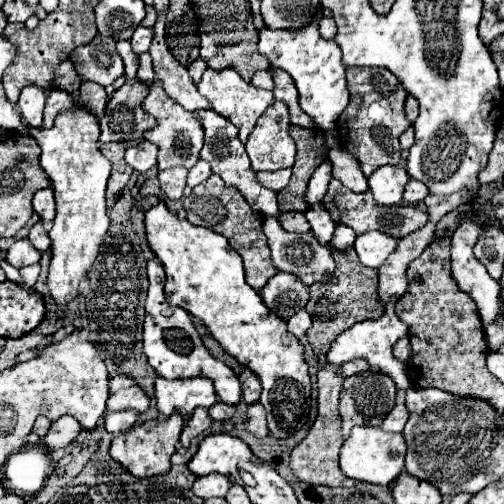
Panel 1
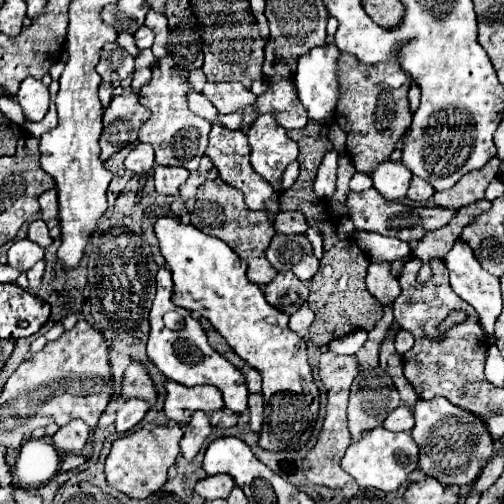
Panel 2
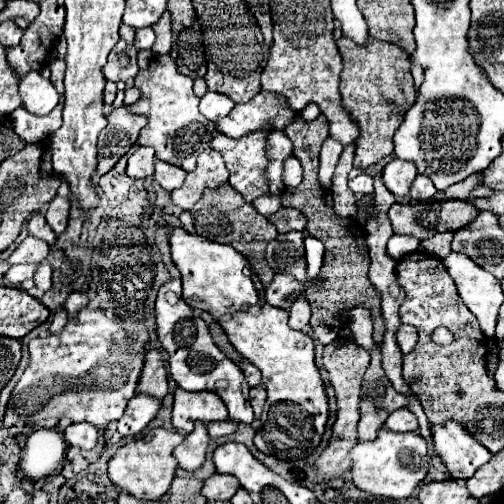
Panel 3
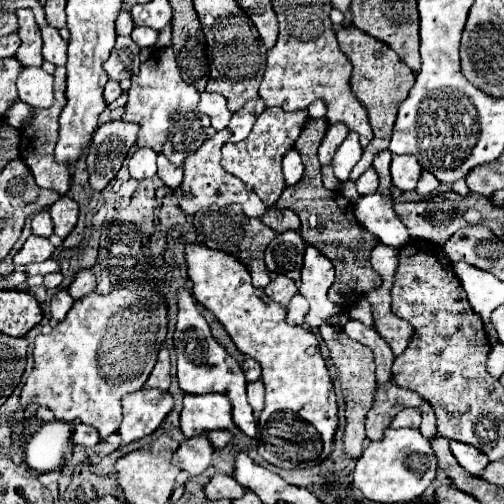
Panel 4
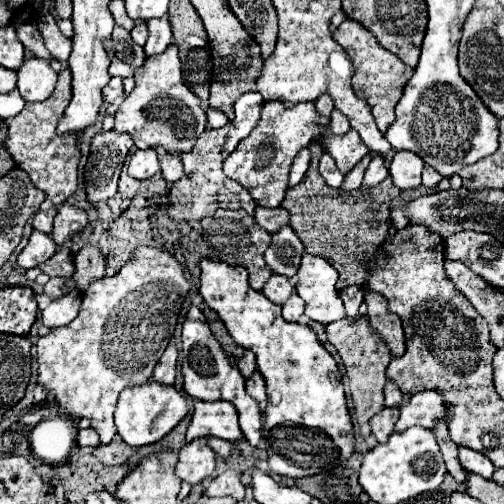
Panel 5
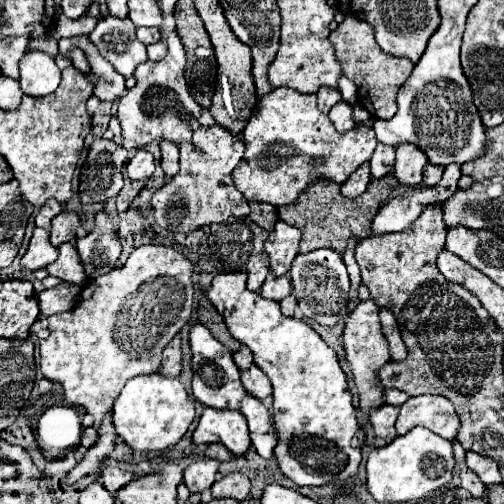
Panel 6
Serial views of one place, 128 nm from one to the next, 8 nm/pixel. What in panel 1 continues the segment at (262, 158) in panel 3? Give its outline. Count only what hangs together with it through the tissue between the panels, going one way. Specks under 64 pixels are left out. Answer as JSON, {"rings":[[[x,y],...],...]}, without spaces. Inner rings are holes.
{"rings":[[[204,110],[204,112],[198,112],[200,114],[200,120],[204,124],[204,130],[206,130],[206,140],[204,140],[204,148],[200,152],[200,158],[204,158],[210,166],[212,166],[212,172],[218,174],[226,186],[234,186],[242,192],[242,196],[246,198],[246,202],[256,210],[256,212],[262,212],[264,216],[280,216],[280,210],[278,210],[278,202],[276,202],[276,192],[268,190],[268,188],[262,188],[256,180],[256,174],[252,172],[250,168],[250,160],[248,160],[248,154],[244,152],[244,144],[238,140],[238,128],[222,118],[220,114],[216,114],[214,110]]]}

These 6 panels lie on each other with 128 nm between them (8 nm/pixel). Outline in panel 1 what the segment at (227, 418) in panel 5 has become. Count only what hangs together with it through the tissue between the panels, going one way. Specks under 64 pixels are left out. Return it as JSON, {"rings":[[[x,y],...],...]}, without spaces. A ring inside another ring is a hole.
{"rings":[[[156,378],[156,402],[158,410],[164,416],[182,414],[184,420],[192,416],[192,412],[202,406],[210,408],[218,402],[214,384],[204,378],[196,380],[168,380]]]}

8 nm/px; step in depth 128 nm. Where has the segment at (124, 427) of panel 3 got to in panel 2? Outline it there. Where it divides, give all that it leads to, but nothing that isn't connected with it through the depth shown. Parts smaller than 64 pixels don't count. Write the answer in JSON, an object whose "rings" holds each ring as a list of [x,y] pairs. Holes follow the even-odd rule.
{"rings":[[[132,398],[122,402],[122,406],[116,412],[116,432],[124,434],[128,430],[132,430],[150,410],[150,404],[140,400],[140,398]]]}

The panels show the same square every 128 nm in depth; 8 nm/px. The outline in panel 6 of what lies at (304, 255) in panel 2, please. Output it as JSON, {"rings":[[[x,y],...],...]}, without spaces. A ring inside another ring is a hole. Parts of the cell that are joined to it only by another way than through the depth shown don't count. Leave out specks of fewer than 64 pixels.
{"rings":[[[276,220],[274,230],[268,234],[264,242],[264,248],[270,256],[270,270],[276,276],[288,272],[292,260],[298,254],[298,244],[300,244],[300,230],[282,220]]]}

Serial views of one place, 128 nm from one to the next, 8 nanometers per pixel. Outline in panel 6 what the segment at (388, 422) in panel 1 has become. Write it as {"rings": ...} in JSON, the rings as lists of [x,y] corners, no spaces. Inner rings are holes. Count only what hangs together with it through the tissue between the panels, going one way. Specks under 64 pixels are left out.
{"rings":[[[414,396],[400,406],[396,430],[398,434],[406,434],[416,426],[424,426],[434,434],[454,442],[460,430],[460,420],[452,408],[452,402],[444,396]]]}

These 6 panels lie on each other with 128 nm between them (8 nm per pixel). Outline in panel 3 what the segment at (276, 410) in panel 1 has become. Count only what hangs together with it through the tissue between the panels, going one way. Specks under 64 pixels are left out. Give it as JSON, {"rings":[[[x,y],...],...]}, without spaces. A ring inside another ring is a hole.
{"rings":[[[174,230],[170,234],[170,246],[172,246],[172,258],[176,268],[182,274],[182,286],[184,286],[184,300],[188,306],[210,312],[214,320],[224,328],[224,332],[230,338],[230,344],[254,366],[262,372],[262,384],[268,390],[268,400],[264,404],[262,412],[262,426],[256,432],[254,444],[260,452],[270,454],[278,460],[304,460],[308,458],[314,448],[318,448],[326,422],[328,422],[328,396],[324,390],[324,382],[320,376],[320,370],[314,362],[314,342],[308,334],[300,330],[292,330],[288,326],[288,310],[274,308],[264,298],[264,286],[252,272],[248,260],[240,256],[234,248],[228,248],[228,244],[216,244],[212,240],[192,236],[184,230]]]}

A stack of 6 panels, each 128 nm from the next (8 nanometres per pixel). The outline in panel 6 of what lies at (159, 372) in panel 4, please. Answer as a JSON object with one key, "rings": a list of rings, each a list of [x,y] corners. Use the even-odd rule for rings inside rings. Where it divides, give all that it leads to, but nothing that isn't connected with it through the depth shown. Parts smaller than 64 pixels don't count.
{"rings":[[[176,336],[166,348],[164,348],[164,360],[162,360],[162,368],[160,368],[160,374],[164,376],[172,376],[176,378],[182,370],[182,342],[180,338]]]}

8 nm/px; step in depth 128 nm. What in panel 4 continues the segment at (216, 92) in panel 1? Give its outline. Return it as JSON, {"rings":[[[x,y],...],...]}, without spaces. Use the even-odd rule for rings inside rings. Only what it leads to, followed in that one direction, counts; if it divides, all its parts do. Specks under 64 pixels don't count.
{"rings":[[[208,92],[200,94],[198,108],[200,108],[200,112],[204,112],[204,114],[210,116],[214,130],[226,128],[228,122],[230,122],[230,118],[232,118],[232,112],[228,110],[226,100],[220,94],[208,94]]]}

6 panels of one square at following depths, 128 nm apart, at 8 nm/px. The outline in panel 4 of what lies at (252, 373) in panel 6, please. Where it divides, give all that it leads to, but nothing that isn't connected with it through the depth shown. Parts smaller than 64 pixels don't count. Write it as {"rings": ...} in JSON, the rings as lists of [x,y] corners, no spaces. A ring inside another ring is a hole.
{"rings":[[[262,380],[248,382],[248,402],[254,408],[254,414],[258,416],[264,408],[264,384],[262,384]]]}

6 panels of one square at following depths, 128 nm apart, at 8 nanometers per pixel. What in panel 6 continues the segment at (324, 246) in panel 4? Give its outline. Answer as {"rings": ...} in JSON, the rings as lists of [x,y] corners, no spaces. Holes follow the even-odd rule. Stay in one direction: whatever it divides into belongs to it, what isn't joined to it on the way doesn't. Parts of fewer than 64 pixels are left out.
{"rings":[[[390,172],[380,180],[372,180],[368,190],[362,196],[348,200],[340,194],[338,184],[314,184],[312,188],[308,188],[308,192],[300,194],[300,200],[296,204],[278,208],[278,218],[284,220],[286,224],[296,226],[298,230],[302,230],[300,252],[312,252],[322,246],[328,246],[328,248],[332,246],[340,254],[344,254],[346,246],[348,246],[348,238],[352,234],[356,234],[356,240],[368,238],[368,228],[370,228],[376,212],[390,198],[390,194],[396,190],[396,186],[398,186],[398,180]]]}

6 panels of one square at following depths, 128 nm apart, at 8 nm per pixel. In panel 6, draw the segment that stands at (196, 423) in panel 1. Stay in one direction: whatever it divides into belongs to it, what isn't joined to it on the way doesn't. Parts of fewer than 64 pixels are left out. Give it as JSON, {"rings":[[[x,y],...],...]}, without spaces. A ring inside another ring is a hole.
{"rings":[[[198,458],[194,460],[186,470],[184,470],[184,484],[188,486],[188,490],[194,492],[204,492],[208,490],[214,480],[216,480],[216,472],[218,472],[220,462],[216,460],[208,460],[208,458]]]}

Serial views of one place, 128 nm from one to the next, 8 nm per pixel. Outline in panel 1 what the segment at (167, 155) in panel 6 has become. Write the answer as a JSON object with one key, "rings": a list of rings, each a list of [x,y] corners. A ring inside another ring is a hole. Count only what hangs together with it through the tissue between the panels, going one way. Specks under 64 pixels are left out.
{"rings":[[[168,168],[168,170],[158,172],[160,190],[170,200],[180,200],[184,186],[186,186],[186,174],[188,174],[188,170],[184,170],[184,168]]]}

